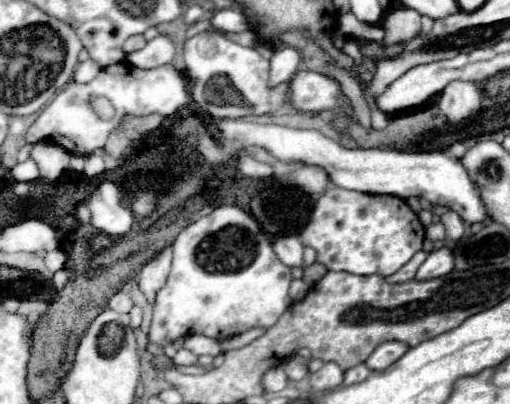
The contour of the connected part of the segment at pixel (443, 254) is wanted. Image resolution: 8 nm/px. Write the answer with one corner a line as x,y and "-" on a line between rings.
442,247
442,249
432,251
428,255
428,259
420,265
416,279
418,281
430,281
430,279
438,279
438,277
448,275
450,271
452,271
452,253
448,253
448,249

